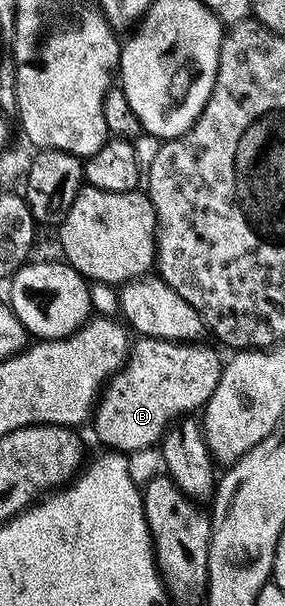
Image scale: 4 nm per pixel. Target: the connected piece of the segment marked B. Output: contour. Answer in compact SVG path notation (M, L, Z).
M140 337L137 342L131 346L128 360L109 377L94 406L101 446L125 455L153 448L173 422L192 415L195 409L203 410L218 387L222 368L222 357L204 343L163 341L161 337Z

